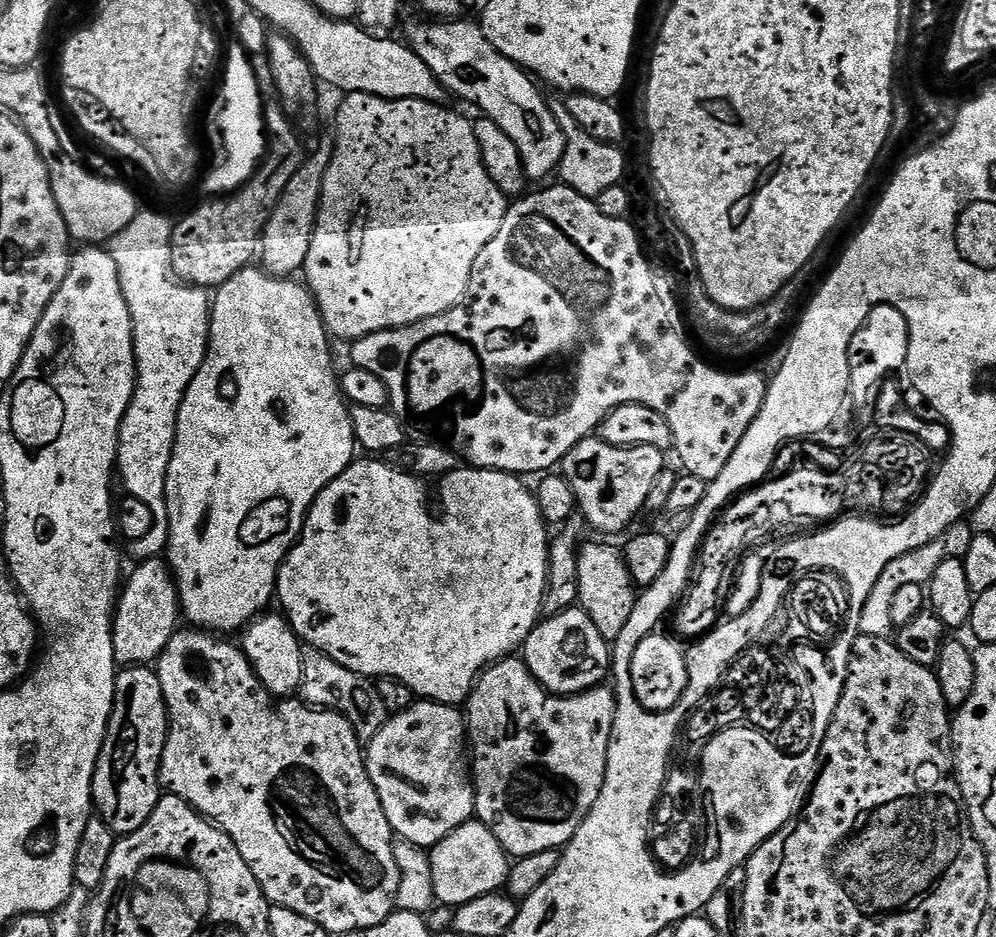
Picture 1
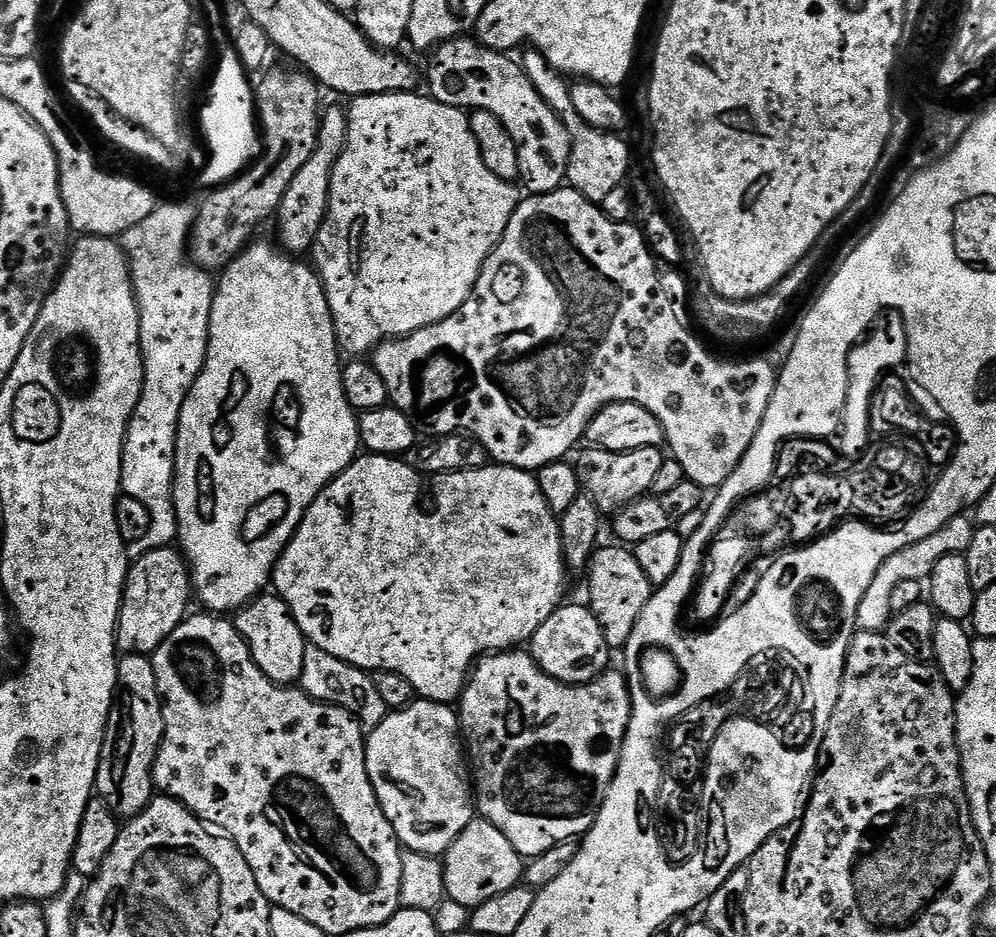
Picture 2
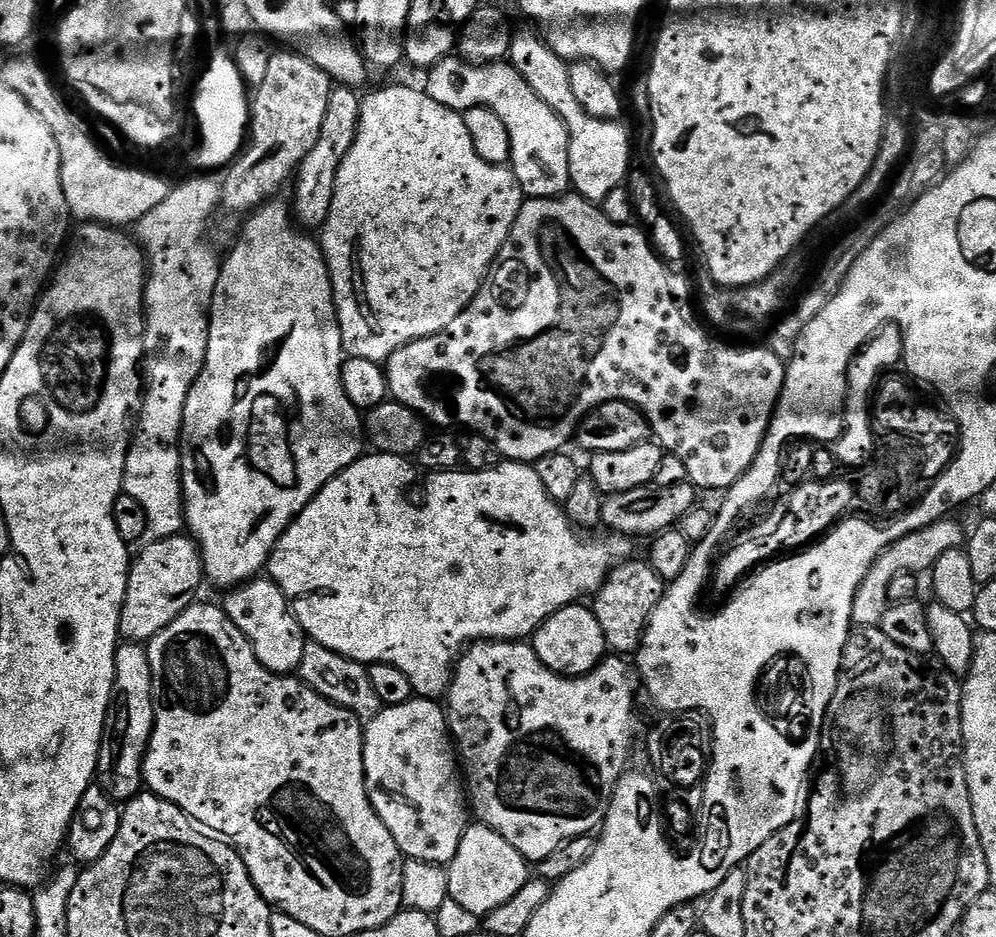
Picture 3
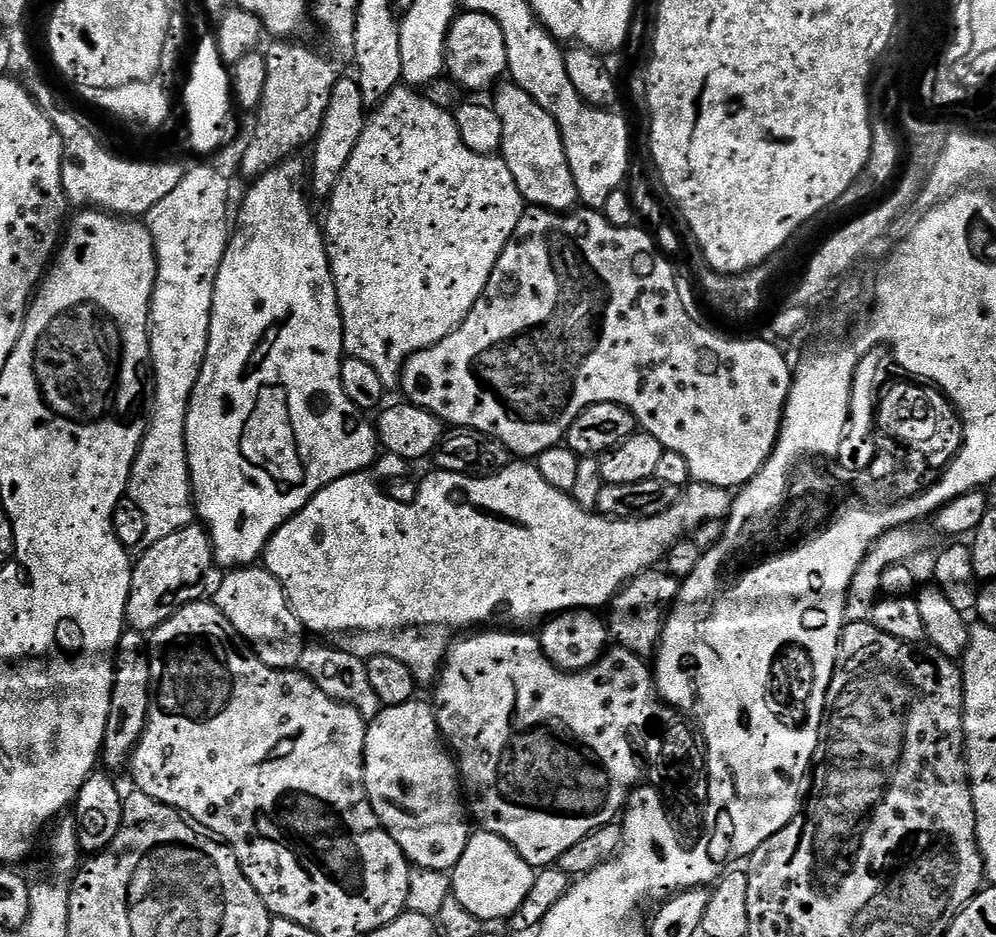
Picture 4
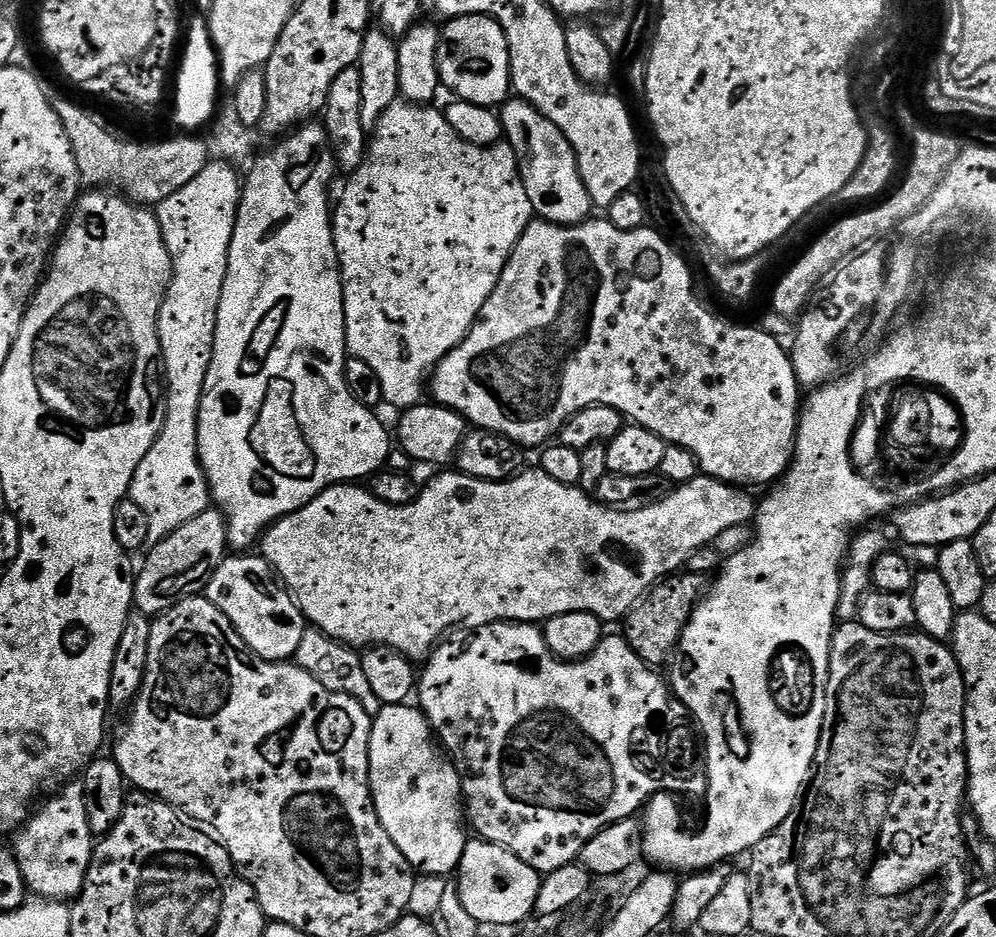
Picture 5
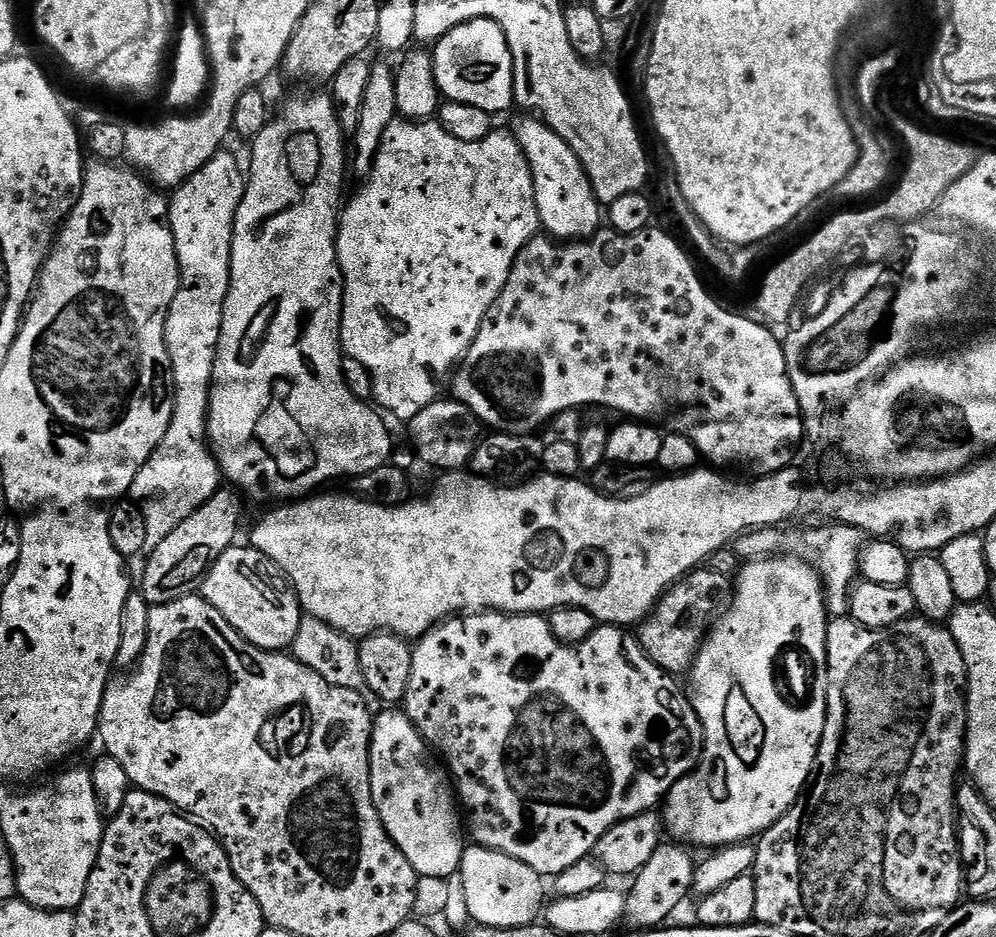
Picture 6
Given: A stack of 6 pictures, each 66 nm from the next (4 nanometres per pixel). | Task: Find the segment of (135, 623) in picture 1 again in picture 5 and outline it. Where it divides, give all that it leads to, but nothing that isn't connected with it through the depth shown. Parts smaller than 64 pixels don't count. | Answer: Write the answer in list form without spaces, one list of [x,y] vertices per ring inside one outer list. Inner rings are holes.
[[[209,506],[205,512],[198,514],[198,518],[186,522],[186,526],[178,526],[174,534],[151,545],[152,553],[145,558],[140,572],[138,568],[135,573],[132,585],[135,611],[149,618],[159,618],[180,600],[201,595],[207,589],[216,567],[226,559],[229,548],[228,522],[215,506]]]

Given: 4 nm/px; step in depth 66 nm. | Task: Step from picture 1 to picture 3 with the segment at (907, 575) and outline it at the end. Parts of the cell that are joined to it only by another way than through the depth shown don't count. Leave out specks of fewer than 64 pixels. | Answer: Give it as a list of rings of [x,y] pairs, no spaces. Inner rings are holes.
[[[945,518],[926,526],[917,532],[911,532],[902,537],[882,553],[870,566],[870,570],[864,575],[862,586],[858,586],[858,594],[854,594],[854,606],[852,607],[852,623],[856,628],[874,628],[879,625],[880,615],[888,609],[890,603],[888,590],[890,582],[899,575],[908,573],[927,573],[946,554],[946,550],[964,548],[966,544],[966,528],[963,528],[953,518]]]

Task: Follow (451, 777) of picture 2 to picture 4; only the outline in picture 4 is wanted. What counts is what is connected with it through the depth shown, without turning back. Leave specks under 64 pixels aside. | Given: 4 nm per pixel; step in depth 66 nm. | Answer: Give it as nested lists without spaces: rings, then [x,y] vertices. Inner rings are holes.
[[[413,698],[402,706],[381,707],[380,713],[368,724],[364,743],[364,785],[380,825],[392,835],[394,842],[398,842],[409,861],[416,868],[451,873],[458,858],[462,858],[462,850],[466,850],[470,816],[462,810],[460,769],[440,734],[431,703],[419,704],[419,699]]]

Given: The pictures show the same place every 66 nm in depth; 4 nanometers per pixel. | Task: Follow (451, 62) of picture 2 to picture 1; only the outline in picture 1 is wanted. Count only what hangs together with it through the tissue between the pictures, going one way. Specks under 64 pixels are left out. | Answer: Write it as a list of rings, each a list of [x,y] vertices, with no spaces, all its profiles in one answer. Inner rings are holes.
[[[461,18],[451,22],[436,22],[440,24],[412,24],[408,28],[407,43],[430,66],[430,70],[444,85],[449,93],[461,96],[468,104],[477,104],[483,115],[494,121],[510,139],[514,146],[518,146],[520,157],[524,163],[524,172],[529,181],[544,180],[548,175],[555,173],[560,167],[564,157],[564,131],[560,129],[560,123],[554,118],[552,105],[540,93],[541,85],[520,65],[515,64],[510,58],[506,58],[486,38],[486,34],[480,29],[479,23],[468,18]]]

